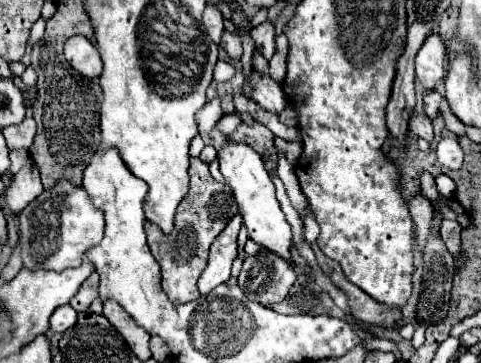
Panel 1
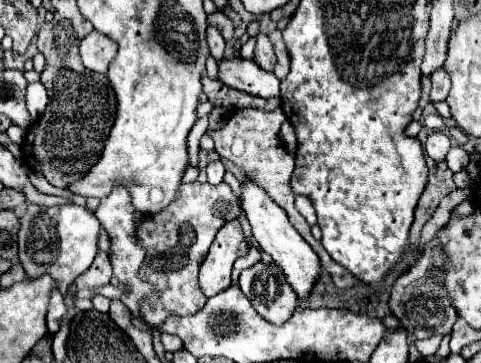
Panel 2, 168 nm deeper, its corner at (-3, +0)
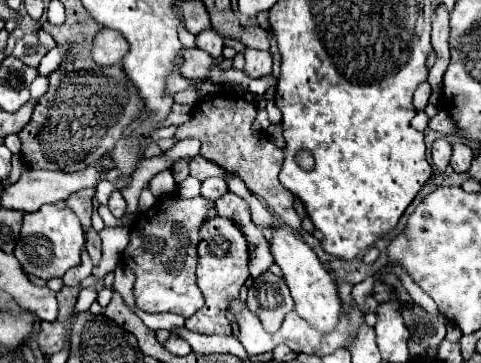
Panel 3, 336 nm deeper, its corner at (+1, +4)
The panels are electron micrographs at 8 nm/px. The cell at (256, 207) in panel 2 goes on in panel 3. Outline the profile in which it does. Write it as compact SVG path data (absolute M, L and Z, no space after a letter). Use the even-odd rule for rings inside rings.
M281 222L271 224L267 240L269 240L273 260L281 268L283 278L291 290L291 298L295 302L295 312L301 318L305 318L307 322L311 322L317 330L331 332L331 328L335 328L339 312L341 312L341 300L339 300L335 280L331 278L331 274L323 268L317 254L301 238L297 238L285 224L281 224Z

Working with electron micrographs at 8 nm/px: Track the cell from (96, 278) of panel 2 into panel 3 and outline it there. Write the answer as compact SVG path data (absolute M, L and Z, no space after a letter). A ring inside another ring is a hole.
M93 228L87 232L87 252L89 252L93 264L99 266L99 260L101 260L101 238L99 238L99 234Z

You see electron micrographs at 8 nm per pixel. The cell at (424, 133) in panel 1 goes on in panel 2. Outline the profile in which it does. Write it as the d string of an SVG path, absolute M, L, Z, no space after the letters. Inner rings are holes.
M443 132L429 134L429 138L425 142L425 150L435 162L443 162L447 152L449 152L449 148L451 148L451 142L449 142L449 138Z

